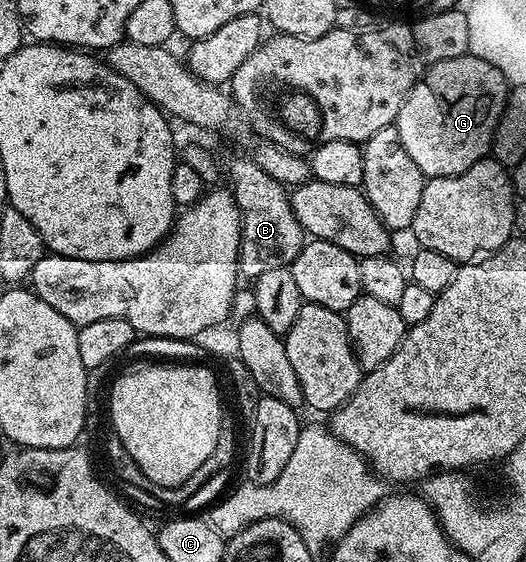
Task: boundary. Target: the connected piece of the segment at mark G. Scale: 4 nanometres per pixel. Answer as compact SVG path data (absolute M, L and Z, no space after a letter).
M473 54L443 59L439 63L433 63L423 72L422 79L405 97L405 105L401 105L401 113L395 118L394 127L397 133L401 133L401 145L409 157L417 164L417 169L427 179L437 177L449 177L465 173L477 161L488 158L495 142L495 128L499 125L499 118L503 115L503 109L507 105L509 84L489 61L478 59Z

